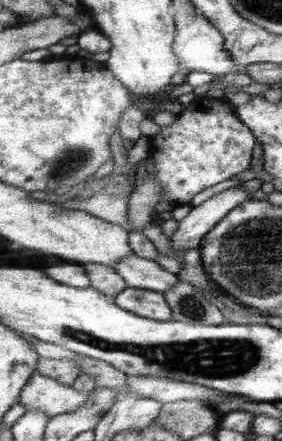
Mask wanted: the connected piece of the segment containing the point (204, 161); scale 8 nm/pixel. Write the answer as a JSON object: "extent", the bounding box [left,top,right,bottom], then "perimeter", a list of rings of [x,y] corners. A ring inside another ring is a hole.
{"extent":[149,96,258,206],"perimeter":[[[207,96],[184,105],[177,121],[161,128],[159,134],[149,140],[149,156],[156,162],[157,182],[163,186],[165,200],[176,206],[190,204],[203,190],[249,168],[258,143],[256,135],[235,112],[235,105],[226,99]]]}

